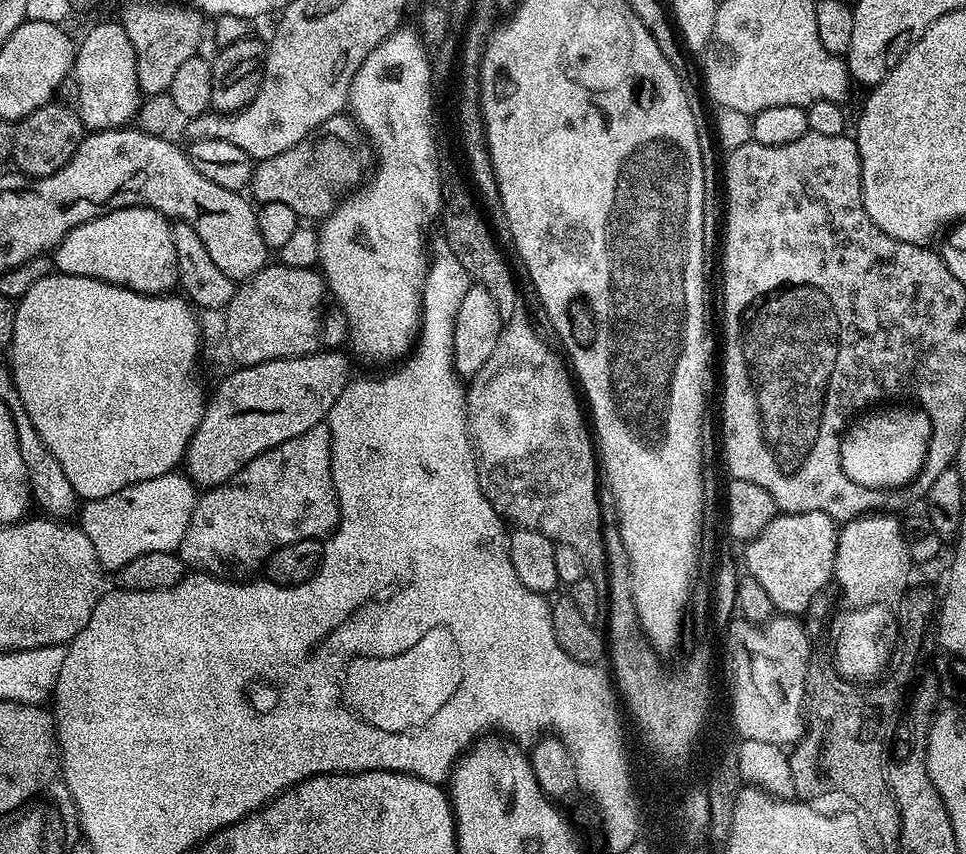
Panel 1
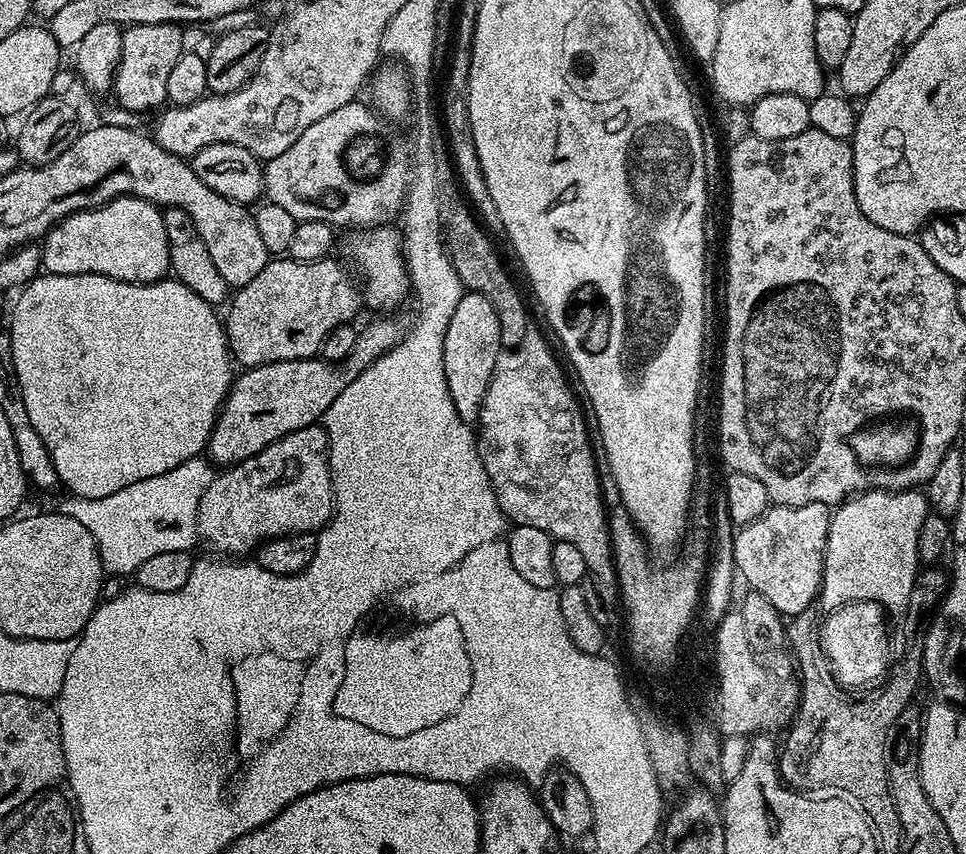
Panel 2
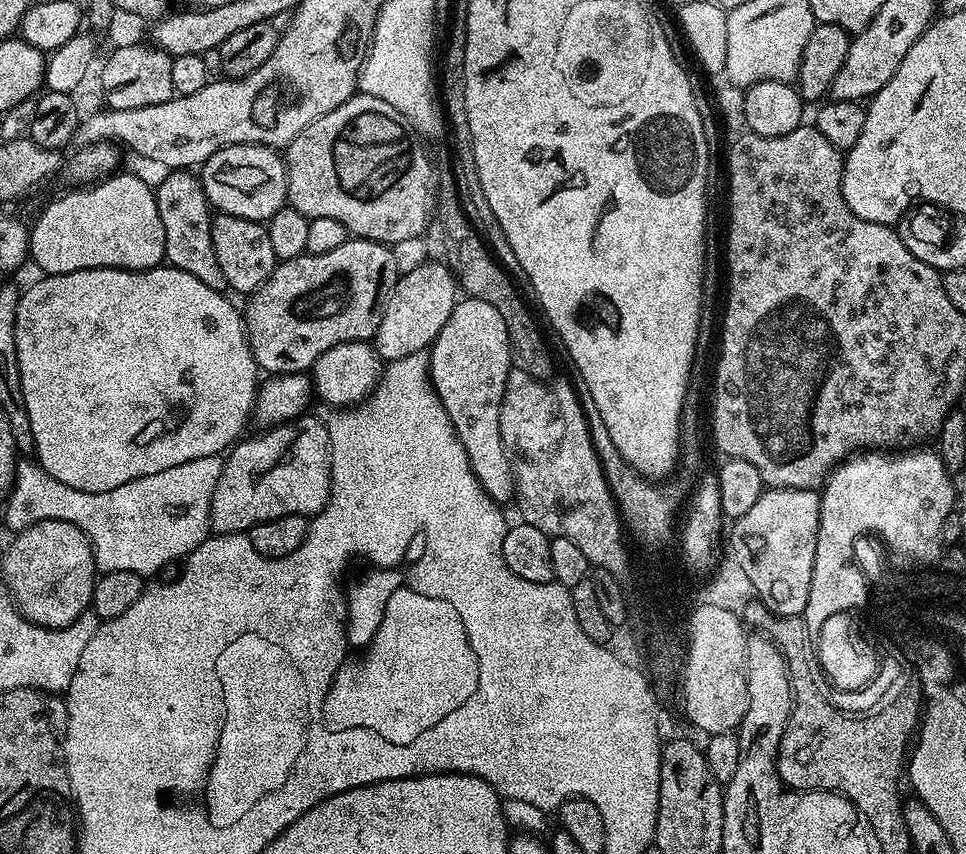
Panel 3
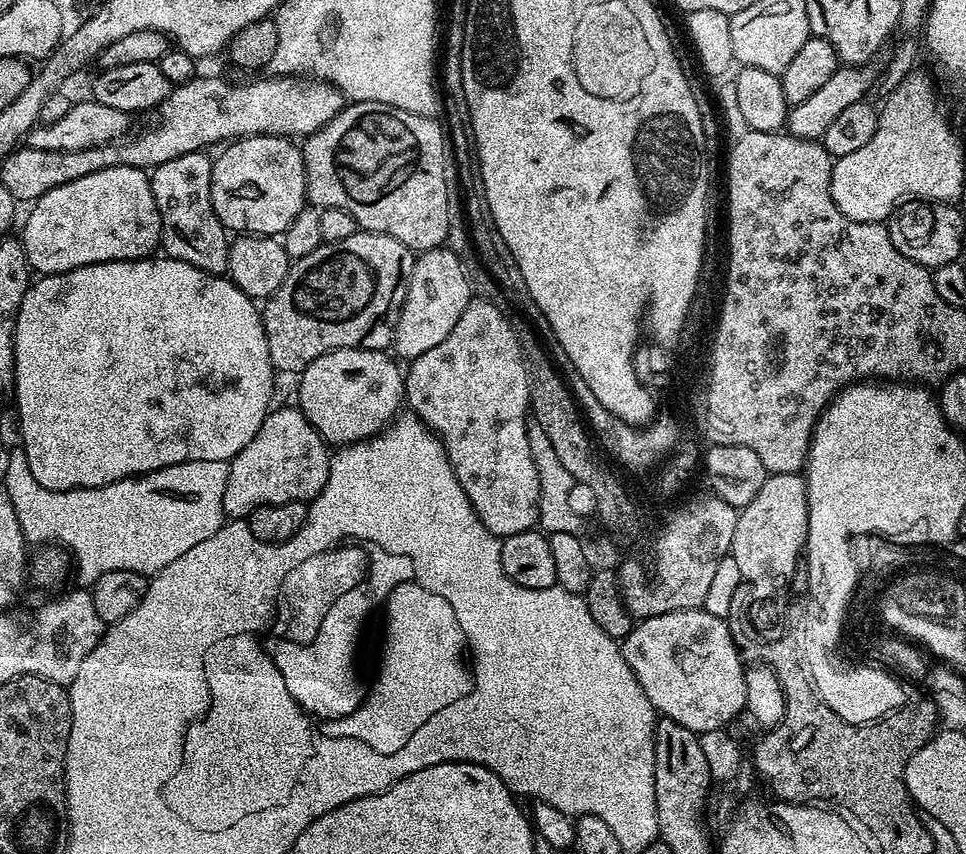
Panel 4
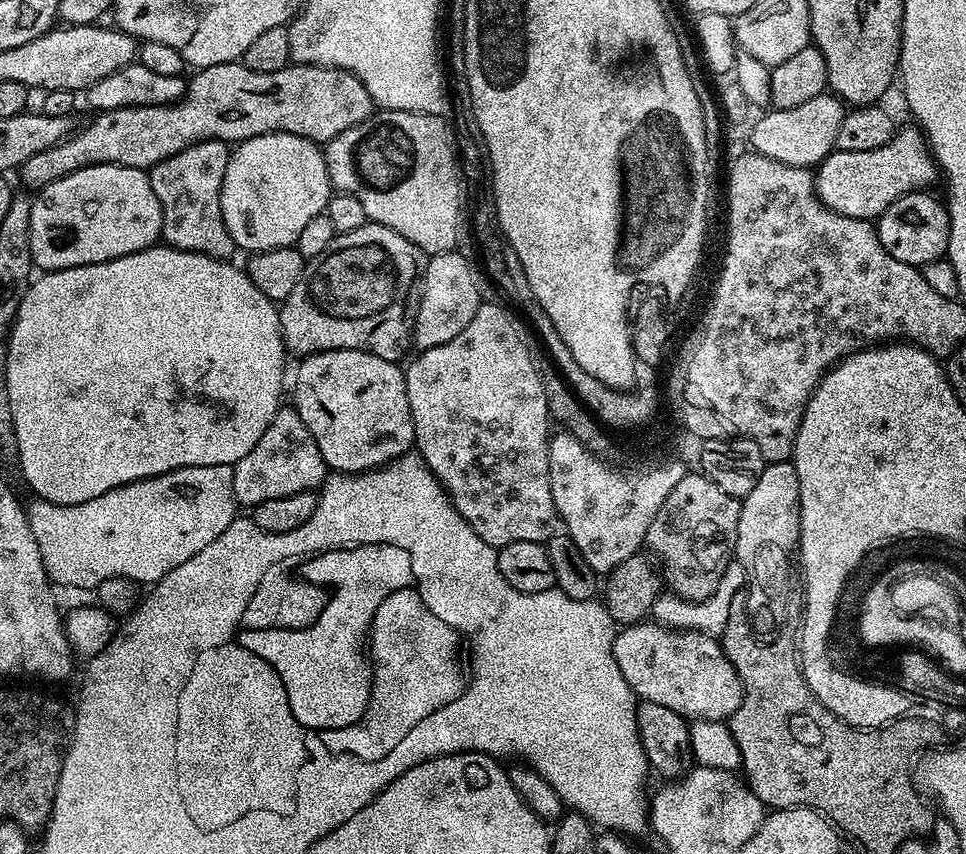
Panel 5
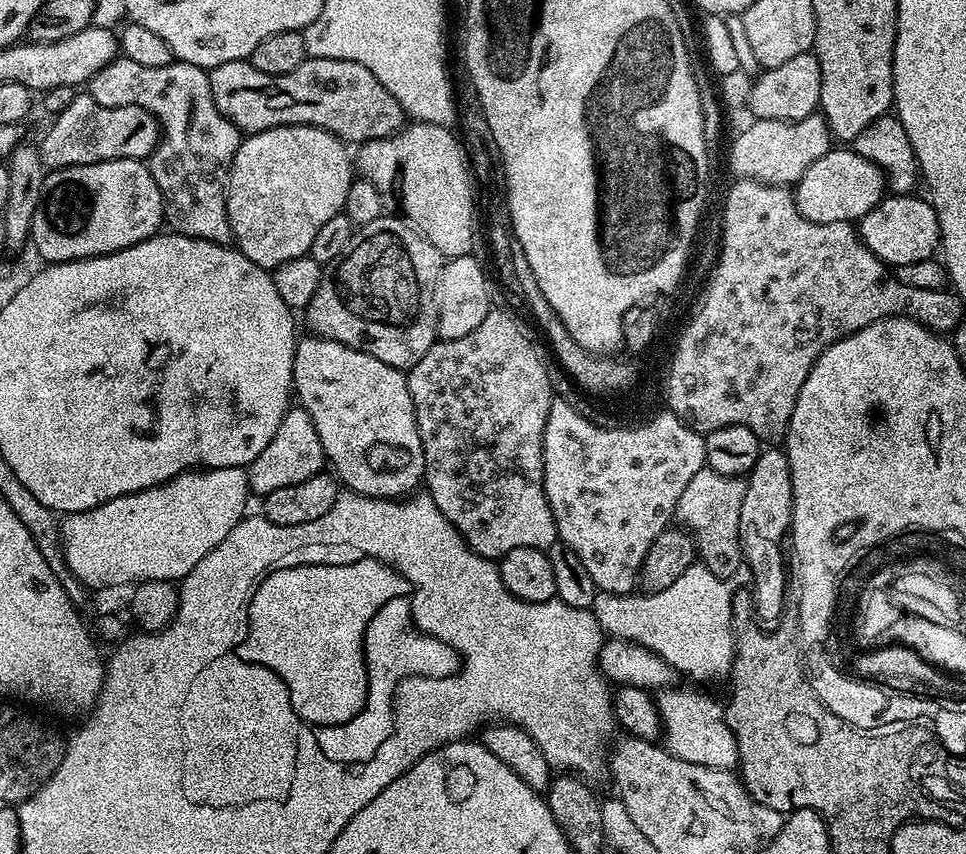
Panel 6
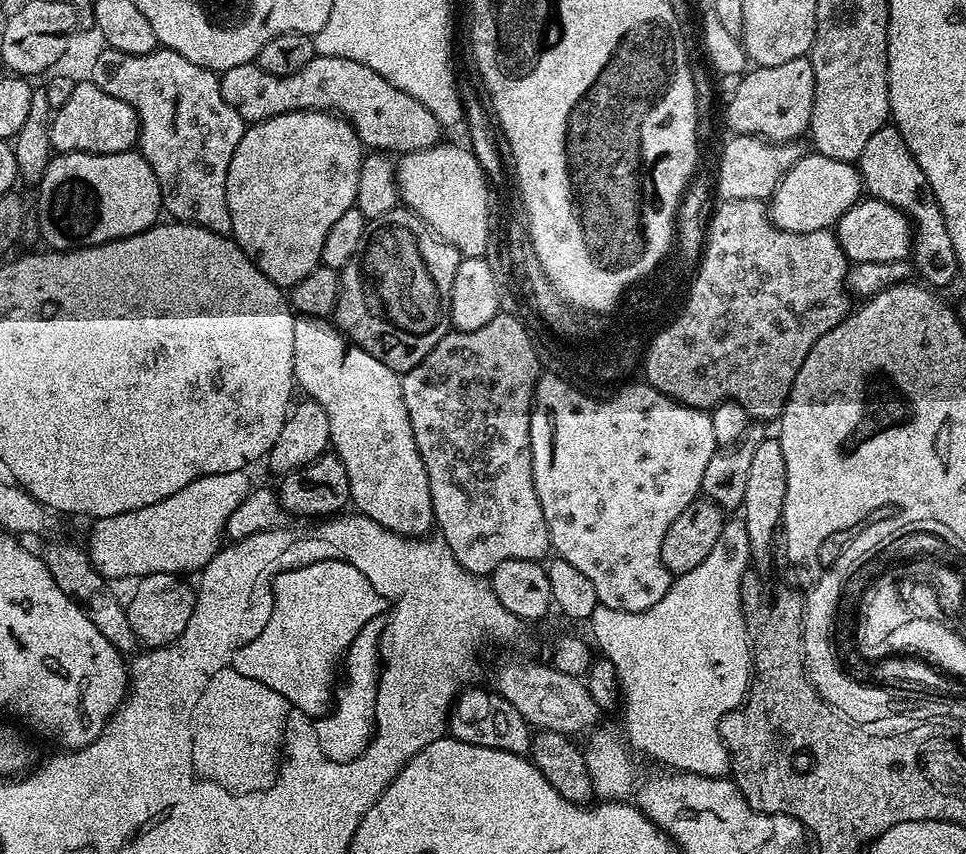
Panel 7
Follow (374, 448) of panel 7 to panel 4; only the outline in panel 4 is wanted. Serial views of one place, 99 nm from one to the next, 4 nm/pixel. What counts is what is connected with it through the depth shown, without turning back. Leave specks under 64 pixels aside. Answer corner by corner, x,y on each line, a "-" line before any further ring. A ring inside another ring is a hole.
361,347
339,348
314,358
314,362
299,373
298,407
325,444
343,446
367,440
397,419
396,411
405,403
405,373
388,355
387,351
375,352

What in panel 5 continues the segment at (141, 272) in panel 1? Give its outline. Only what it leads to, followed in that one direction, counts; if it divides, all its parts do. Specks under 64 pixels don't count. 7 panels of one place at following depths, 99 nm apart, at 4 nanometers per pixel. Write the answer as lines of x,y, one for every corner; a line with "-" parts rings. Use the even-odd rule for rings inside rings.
121,164
86,166
35,193
30,210
30,254
32,263
44,272
57,272
83,264
101,264
126,254
153,247
161,239
162,206
154,186
150,186
148,172
143,168
127,168

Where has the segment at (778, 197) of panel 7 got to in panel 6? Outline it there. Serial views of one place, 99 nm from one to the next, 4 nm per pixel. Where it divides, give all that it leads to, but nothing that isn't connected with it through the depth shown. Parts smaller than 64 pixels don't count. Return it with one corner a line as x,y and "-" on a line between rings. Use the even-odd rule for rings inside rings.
854,150
827,152
818,162
802,174
802,178
794,185
794,195
798,210
810,222
825,224
826,222
859,222
879,200
886,195
884,189
886,174
874,162
862,158

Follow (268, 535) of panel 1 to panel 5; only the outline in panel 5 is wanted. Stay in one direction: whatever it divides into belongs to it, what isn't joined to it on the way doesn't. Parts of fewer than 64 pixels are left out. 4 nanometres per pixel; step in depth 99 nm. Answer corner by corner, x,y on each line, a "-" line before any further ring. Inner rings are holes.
281,406
274,414
274,422
266,426
266,434
258,438
258,446
234,465
234,494
237,505
255,506
270,502
270,498
286,498
290,494
310,492
323,485
330,469
314,442
314,434
306,430
306,422
295,407

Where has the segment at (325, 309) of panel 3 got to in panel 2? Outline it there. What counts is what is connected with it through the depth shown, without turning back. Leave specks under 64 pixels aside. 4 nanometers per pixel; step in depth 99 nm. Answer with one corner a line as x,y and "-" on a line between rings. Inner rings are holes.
272,258
251,282
246,282
246,286
235,289
227,308
226,331
232,359
244,368
256,368
260,364
270,362
313,359
323,349
324,339
335,328
355,321
356,311
362,308
362,292
357,281
355,284
348,277
347,270
336,261
336,258
314,262

